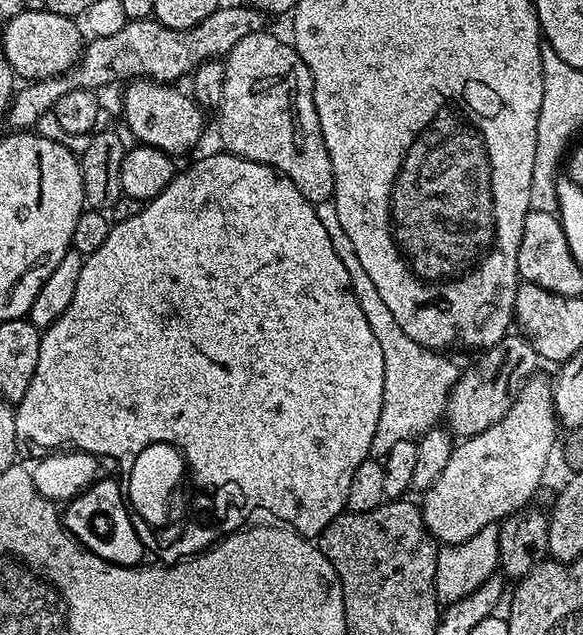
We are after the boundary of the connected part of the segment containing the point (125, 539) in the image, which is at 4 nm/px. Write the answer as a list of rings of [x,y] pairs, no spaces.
[[[102,477],[93,482],[65,504],[66,511],[64,507],[60,518],[62,524],[72,533],[72,537],[76,537],[78,544],[96,553],[96,557],[115,567],[137,567],[143,562],[144,548],[132,525],[130,508],[124,498],[123,488],[118,488],[119,480],[115,479]]]

